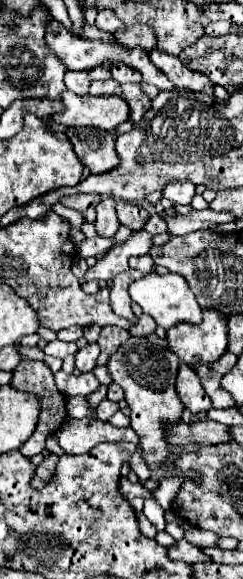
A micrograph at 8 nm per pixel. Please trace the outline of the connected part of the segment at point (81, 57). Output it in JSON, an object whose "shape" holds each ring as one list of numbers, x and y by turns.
{"shape":[[53,20,47,28,45,34,45,42,49,44,49,48,55,52,55,56,67,66,67,70,91,70,95,66,101,66,103,62,123,62,127,66,137,68,143,74,143,82,147,84,155,84,159,90,173,90,175,86,171,84,171,80,167,80,167,76,163,76,163,72,159,72,159,68,155,68,149,60,149,54,143,52,143,48,123,48,119,42,93,42,93,40,81,40,79,36,71,36,57,20]]}

